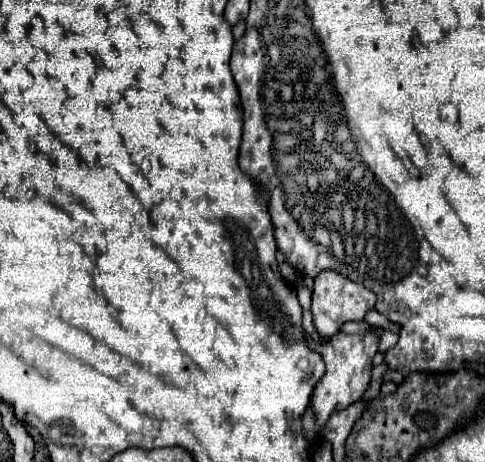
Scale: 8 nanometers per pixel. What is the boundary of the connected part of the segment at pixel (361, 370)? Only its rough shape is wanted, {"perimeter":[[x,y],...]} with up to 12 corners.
{"perimeter":[[376,331],[336,333],[320,351],[326,373],[312,407],[318,425],[370,387]]}

